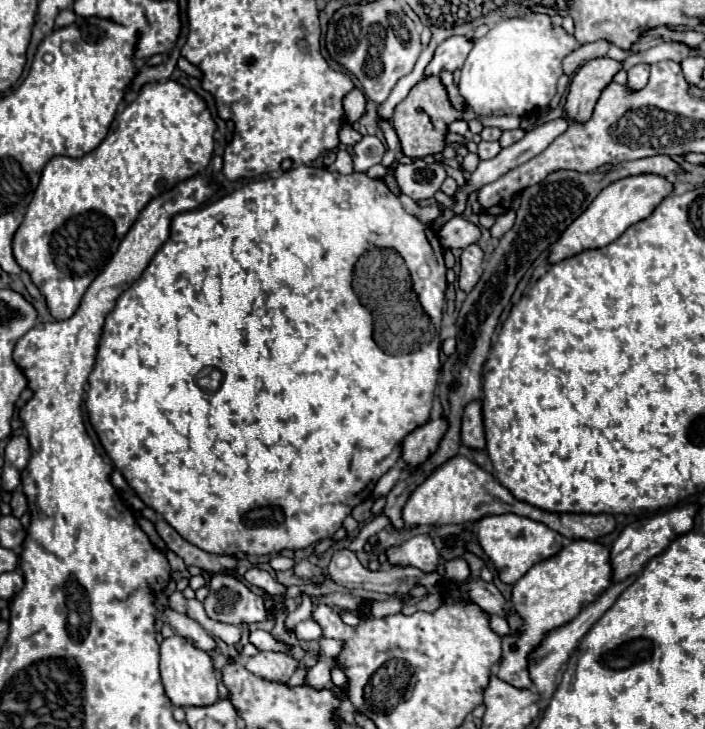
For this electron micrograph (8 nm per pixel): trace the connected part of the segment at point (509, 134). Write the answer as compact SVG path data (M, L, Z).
M515 129L515 131L503 131L503 135L501 135L501 139L499 139L499 145L501 145L501 147L509 147L509 145L517 143L517 141L519 141L523 135L525 135L525 131L523 131L523 129Z

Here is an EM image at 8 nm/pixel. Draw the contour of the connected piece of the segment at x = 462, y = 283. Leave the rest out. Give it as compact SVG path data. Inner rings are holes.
M469 245L461 253L461 273L459 273L459 287L469 293L477 285L482 273L483 251L477 245Z

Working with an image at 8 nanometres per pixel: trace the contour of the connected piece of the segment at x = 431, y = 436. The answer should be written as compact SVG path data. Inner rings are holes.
M443 417L429 419L425 425L417 427L403 441L403 459L409 467L421 465L439 445L441 437L447 431L447 421Z

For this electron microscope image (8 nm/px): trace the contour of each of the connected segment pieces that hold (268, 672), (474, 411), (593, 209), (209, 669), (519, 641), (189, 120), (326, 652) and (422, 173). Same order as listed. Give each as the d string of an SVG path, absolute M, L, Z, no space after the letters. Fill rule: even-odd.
M299 645L289 647L289 651L259 651L255 657L249 657L245 667L265 679L265 681L277 681L277 683L287 683L287 677L293 675L297 669L299 661L303 657L303 649Z
M471 401L463 413L463 427L461 427L461 441L467 447L483 449L485 447L485 433L483 433L483 415L481 415L481 401Z
M633 175L611 183L589 203L589 209L585 209L585 213L581 213L581 217L577 217L577 221L573 221L551 245L549 265L573 257L585 249L599 249L613 243L629 225L649 217L651 211L671 193L671 189L673 185L659 175Z
M181 635L163 639L159 645L159 671L165 685L165 693L173 705L191 707L191 705L211 705L217 701L217 671L213 659L203 649L189 645Z
M575 539L553 557L533 565L513 587L511 603L525 623L519 637L503 637L503 659L499 663L497 677L505 683L511 683L513 687L531 687L533 683L527 673L525 657L541 643L541 637L549 629L569 623L585 605L593 603L611 585L611 573L609 547L587 539Z
M173 79L147 83L141 87L137 99L115 115L109 135L97 149L81 159L59 155L45 165L23 223L15 233L13 255L19 267L31 275L31 281L43 293L55 319L69 319L77 311L87 287L101 273L105 263L109 263L121 239L153 197L169 191L175 183L205 171L213 153L215 129L217 125L207 103L195 91Z
M323 639L321 643L323 645L319 649L319 659L323 659L323 657L335 657L343 649L343 643L335 641L335 639Z
M417 159L411 165L399 165L393 175L401 187L401 193L409 195L413 201L431 199L447 177L443 165L439 163L427 165L421 159Z

